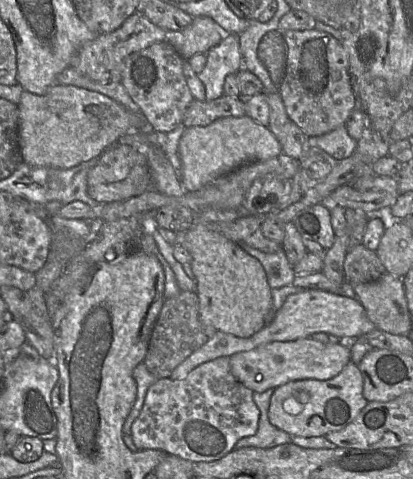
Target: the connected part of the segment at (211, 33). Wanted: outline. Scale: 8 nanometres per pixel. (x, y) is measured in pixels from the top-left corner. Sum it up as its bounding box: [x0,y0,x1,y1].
[166,17,225,60]

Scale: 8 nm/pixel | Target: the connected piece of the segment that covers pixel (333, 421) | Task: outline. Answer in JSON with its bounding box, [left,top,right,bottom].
[268,360,368,437]

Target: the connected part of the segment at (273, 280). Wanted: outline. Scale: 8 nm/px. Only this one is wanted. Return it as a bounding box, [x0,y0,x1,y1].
[238,243,296,289]

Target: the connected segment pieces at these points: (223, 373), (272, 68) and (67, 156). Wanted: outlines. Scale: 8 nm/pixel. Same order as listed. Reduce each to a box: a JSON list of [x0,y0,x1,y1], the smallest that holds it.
[[130,357,259,462],[257,29,287,87],[17,84,138,168]]

